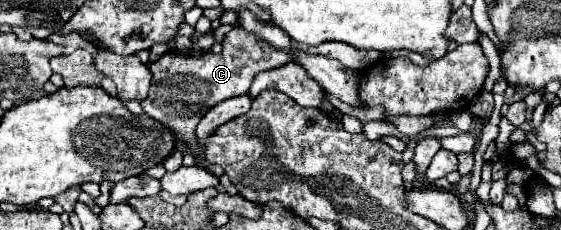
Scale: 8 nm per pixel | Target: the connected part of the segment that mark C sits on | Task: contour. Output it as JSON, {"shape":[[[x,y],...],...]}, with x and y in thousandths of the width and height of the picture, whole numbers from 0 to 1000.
{"shape":[[[421,113],[399,157],[392,235],[303,217],[285,261],[271,270],[271,374],[264,426],[250,443],[250,461],[264,504],[303,557],[303,574],[310,574],[310,591],[317,591],[317,609],[348,674],[349,704],[360,713],[355,687],[357,617],[349,617],[346,583],[357,513],[389,443],[439,409],[460,313],[506,287],[510,270],[520,270],[517,226],[496,217],[453,148],[442,148],[435,122]]]}

